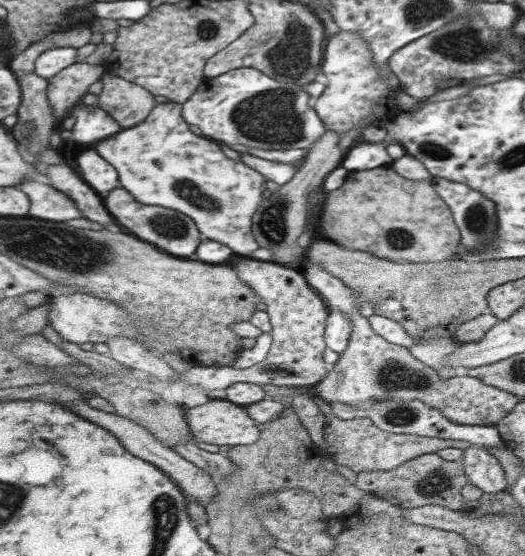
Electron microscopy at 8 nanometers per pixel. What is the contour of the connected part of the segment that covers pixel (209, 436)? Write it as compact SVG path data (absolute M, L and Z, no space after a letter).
M224 397L187 409L187 420L198 441L218 446L248 448L258 438L254 420L248 418L245 406Z

